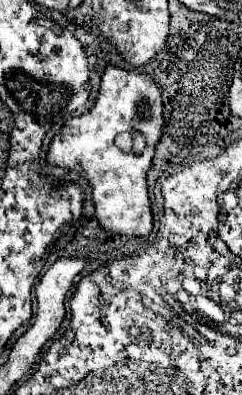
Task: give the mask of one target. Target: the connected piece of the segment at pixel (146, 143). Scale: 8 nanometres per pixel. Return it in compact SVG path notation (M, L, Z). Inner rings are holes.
M108 66L94 106L88 112L68 120L50 144L46 162L50 166L78 172L80 178L92 186L96 220L110 236L122 234L128 238L138 238L148 236L152 230L146 172L152 164L154 148L162 136L162 108L162 90L148 74ZM120 132L132 134L132 154L124 154L114 146L114 138Z

